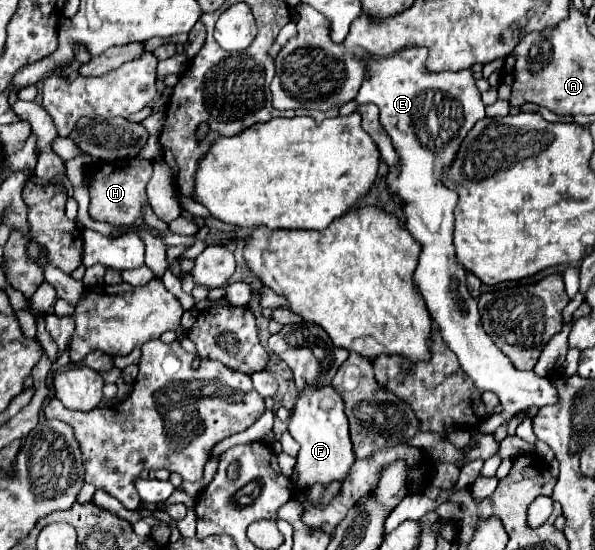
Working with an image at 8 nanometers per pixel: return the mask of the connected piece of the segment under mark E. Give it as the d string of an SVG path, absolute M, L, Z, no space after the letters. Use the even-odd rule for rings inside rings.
M406 48L398 54L382 58L382 60L366 60L368 80L364 80L356 99L339 108L339 115L350 115L356 112L356 108L362 106L362 104L376 104L380 108L380 122L386 128L386 132L390 134L392 144L400 154L400 166L390 168L390 174L388 174L390 194L406 200L406 204L402 206L406 226L408 226L410 234L422 244L422 254L420 254L418 268L414 272L414 282L416 282L416 286L418 286L418 290L420 290L420 294L426 302L426 308L428 308L432 320L438 322L444 342L458 356L460 366L464 368L464 372L474 380L474 384L482 392L492 390L494 394L498 394L500 404L502 404L502 414L488 418L486 424L484 424L484 432L494 432L500 424L512 420L520 410L524 410L528 406L556 404L558 402L558 390L556 390L556 386L550 378L540 378L532 370L516 370L512 366L512 362L490 340L490 336L484 332L484 328L480 324L480 314L478 314L476 300L470 296L470 292L466 288L466 270L462 270L458 266L456 254L454 254L454 242L452 242L454 216L452 216L452 212L454 212L454 206L458 202L458 194L454 190L446 188L442 184L442 178L444 178L446 166L450 166L450 162L454 160L454 154L456 154L462 138L486 114L484 114L484 104L480 100L480 92L476 88L476 80L472 76L472 72L462 70L462 72L426 74L426 70L424 70L426 54L428 54L426 48ZM430 92L432 92L432 110L430 110L432 116L430 116L430 122L424 122L424 118L426 118L424 108L426 108L426 100L428 100Z

